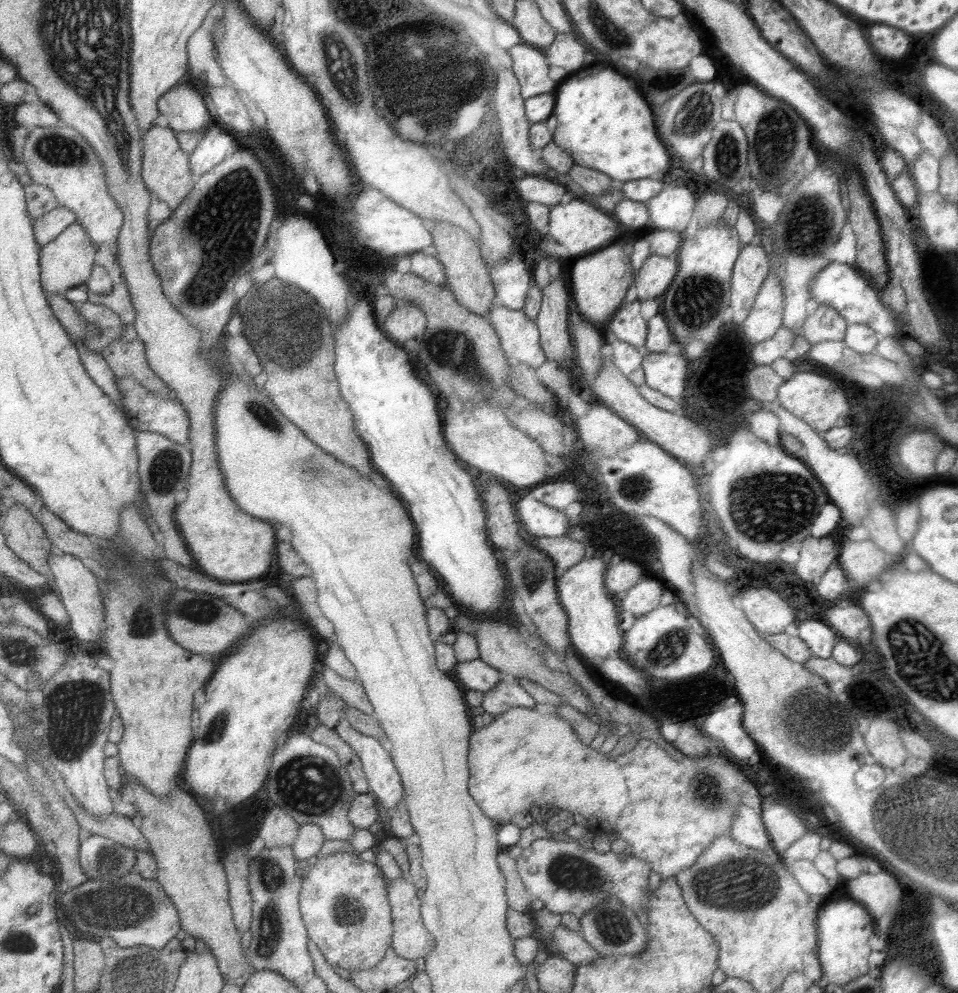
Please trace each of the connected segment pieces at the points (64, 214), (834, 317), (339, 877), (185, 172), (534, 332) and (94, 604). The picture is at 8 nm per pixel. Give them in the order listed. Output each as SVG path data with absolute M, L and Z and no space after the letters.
M57 206L55 210L43 214L41 218L37 218L33 222L33 230L35 230L37 244L43 248L51 240L55 240L73 222L77 222L75 212L73 210L67 210L67 208L61 208L61 206Z
M819 304L819 308L807 316L801 336L809 344L817 344L823 340L845 340L845 332L847 320L833 306Z
M335 852L305 870L299 890L299 912L309 942L317 944L331 966L347 972L375 968L393 944L387 880L375 864L359 860L357 854Z
M151 126L149 130L141 132L143 134L143 156L141 156L141 178L143 184L149 192L157 196L157 200L165 202L169 210L177 210L177 206L185 200L189 190L195 184L195 178L191 176L189 170L189 154L179 148L177 134L167 126Z
M495 302L485 318L497 332L507 360L527 364L533 370L537 370L547 360L539 344L539 330L523 310L509 310Z
M51 554L49 556L49 568L53 574L53 580L51 580L53 592L57 592L57 596L61 598L61 604L65 606L65 610L69 614L69 628L71 628L73 636L81 642L99 642L103 636L103 620L105 620L101 580L97 576L93 576L79 562L79 558L75 558L71 554L63 554L63 556Z

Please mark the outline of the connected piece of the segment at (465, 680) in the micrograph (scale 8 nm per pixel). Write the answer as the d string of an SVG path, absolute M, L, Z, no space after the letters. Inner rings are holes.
M471 660L459 662L455 666L455 680L469 690L479 690L485 694L487 690L495 688L503 680L503 676L499 670L491 668L483 660Z

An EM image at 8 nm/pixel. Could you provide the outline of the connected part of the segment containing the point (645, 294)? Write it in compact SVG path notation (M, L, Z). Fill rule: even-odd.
M677 254L671 256L649 256L643 266L635 272L635 290L637 300L649 300L649 298L661 298L669 284L673 282L677 274Z

